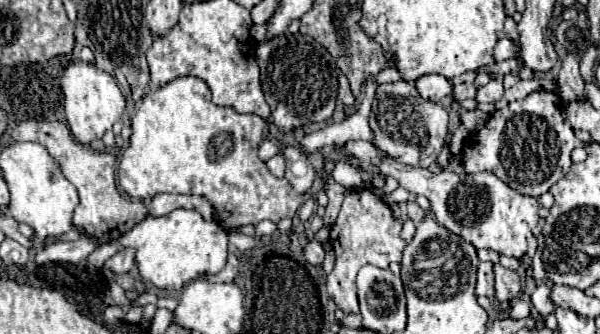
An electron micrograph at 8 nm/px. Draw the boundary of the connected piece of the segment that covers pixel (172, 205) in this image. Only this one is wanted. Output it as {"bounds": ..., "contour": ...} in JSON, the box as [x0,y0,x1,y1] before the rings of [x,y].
{"bounds":[149,193,209,217],"contour":[[[163,193],[163,195],[155,195],[153,197],[151,207],[149,207],[149,215],[153,215],[153,217],[167,215],[173,209],[179,209],[179,207],[183,207],[183,209],[195,209],[195,207],[199,207],[205,213],[209,211],[207,199],[193,197],[193,195],[169,195],[169,193]]]}

